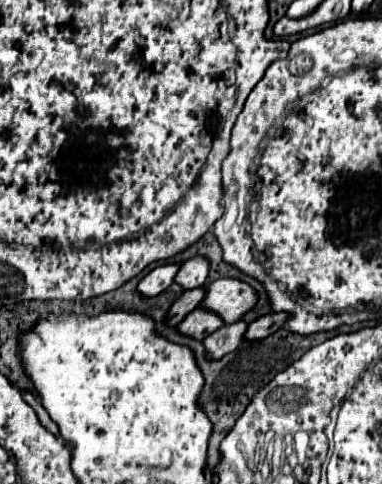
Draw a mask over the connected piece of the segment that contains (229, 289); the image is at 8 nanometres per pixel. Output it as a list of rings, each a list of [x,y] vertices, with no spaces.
[[[220,278],[208,284],[202,308],[216,312],[226,324],[240,320],[258,302],[258,292],[244,280]]]

